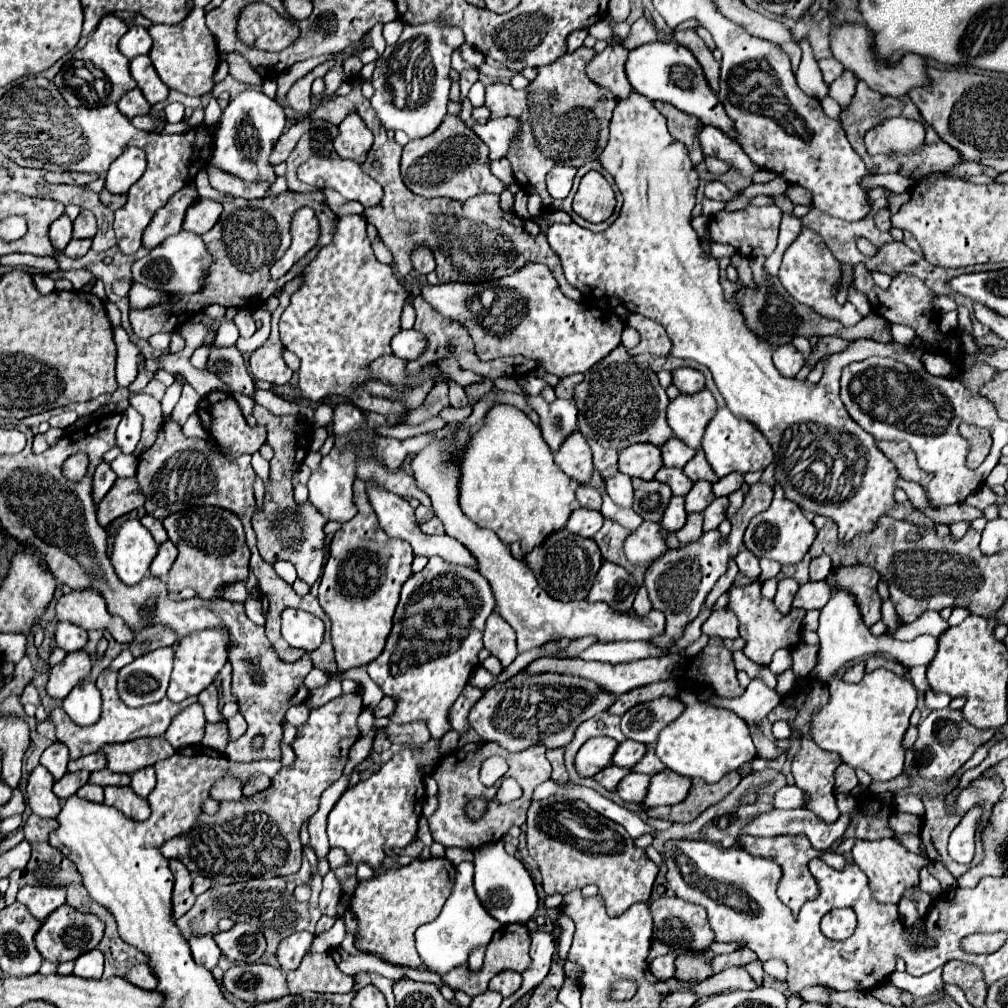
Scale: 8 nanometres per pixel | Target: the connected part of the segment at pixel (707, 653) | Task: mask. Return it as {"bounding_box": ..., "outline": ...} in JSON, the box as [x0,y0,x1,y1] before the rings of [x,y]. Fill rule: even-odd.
{"bounding_box":[697,638,745,698],"outline":[[[711,638],[703,648],[703,664],[697,676],[697,684],[709,684],[723,698],[737,698],[745,692],[735,678],[735,666],[731,652],[721,646],[721,638]]]}

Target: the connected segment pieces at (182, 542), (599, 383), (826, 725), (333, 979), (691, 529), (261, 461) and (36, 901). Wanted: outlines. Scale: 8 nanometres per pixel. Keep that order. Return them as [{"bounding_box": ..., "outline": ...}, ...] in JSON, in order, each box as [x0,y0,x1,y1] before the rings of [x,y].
[{"bounding_box":[163,506,249,600],"outline":[[[197,506],[171,514],[163,520],[169,540],[177,546],[179,556],[169,572],[169,592],[179,594],[183,588],[193,588],[199,598],[215,600],[219,590],[245,582],[249,578],[249,546],[245,542],[241,520],[217,506]]]},{"bounding_box":[573,344,673,450],"outline":[[[623,344],[585,372],[585,380],[575,386],[573,400],[579,408],[579,430],[583,436],[597,440],[605,448],[625,450],[637,442],[663,446],[673,436],[665,420],[669,406],[665,388],[659,384],[657,374],[651,368],[633,362]]]},{"bounding_box":[811,668,929,782],"outline":[[[887,668],[865,674],[859,684],[845,684],[841,676],[829,680],[831,698],[811,720],[813,740],[823,748],[837,752],[851,768],[865,770],[873,780],[887,782],[903,772],[903,738],[909,728],[909,716],[917,708],[919,694],[929,690],[925,668],[913,668],[913,678],[897,676]]]},{"bounding_box":[287,952,353,994],"outline":[[[331,952],[305,954],[301,966],[287,974],[287,982],[291,994],[301,994],[307,990],[347,994],[353,988],[353,978],[339,970]]]},{"bounding_box":[667,514,703,550],"outline":[[[689,514],[687,516],[687,524],[675,534],[669,534],[667,536],[667,546],[671,550],[677,550],[677,548],[683,548],[687,544],[691,544],[693,540],[699,540],[699,536],[703,534],[703,516],[701,514]]]},{"bounding_box":[253,452,269,488],"outline":[[[255,452],[253,454],[253,466],[255,466],[257,476],[265,482],[265,488],[267,488],[269,486],[269,462],[259,452]]]},{"bounding_box":[17,886,65,922],"outline":[[[25,886],[17,894],[17,900],[27,906],[31,916],[43,922],[51,912],[65,904],[65,888],[35,888]]]}]

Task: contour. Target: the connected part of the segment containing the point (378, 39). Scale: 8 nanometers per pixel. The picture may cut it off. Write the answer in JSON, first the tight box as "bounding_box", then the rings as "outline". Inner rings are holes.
{"bounding_box":[369,24,385,56],"outline":[[[377,24],[377,26],[373,26],[371,30],[369,30],[369,34],[371,34],[371,46],[377,50],[377,54],[381,56],[383,54],[383,50],[385,50],[385,40],[383,40],[383,36],[381,36],[381,24]]]}

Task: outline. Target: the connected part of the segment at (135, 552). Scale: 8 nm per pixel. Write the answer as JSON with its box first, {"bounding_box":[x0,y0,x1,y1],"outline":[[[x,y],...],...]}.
{"bounding_box":[111,520,157,586],"outline":[[[127,520],[113,542],[111,564],[117,576],[127,584],[135,586],[145,576],[149,576],[149,564],[157,556],[157,542],[149,536],[139,520]]]}

